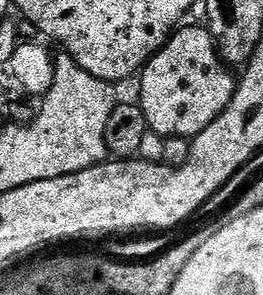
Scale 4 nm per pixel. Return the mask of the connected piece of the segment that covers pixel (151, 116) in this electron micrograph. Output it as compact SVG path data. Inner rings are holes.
M182 25L174 33L173 37L145 63L140 71L142 80L142 96L140 107L146 124L152 133L160 134L162 138L196 138L203 128L207 128L227 108L227 104L233 99L237 91L238 79L233 78L234 71L221 61L216 46L213 45L213 37L204 25Z

